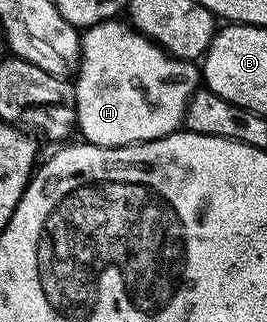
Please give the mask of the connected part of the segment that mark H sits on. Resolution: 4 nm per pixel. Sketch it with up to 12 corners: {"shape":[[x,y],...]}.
{"shape":[[129,21],[81,31],[77,133],[177,134],[200,88]]}

